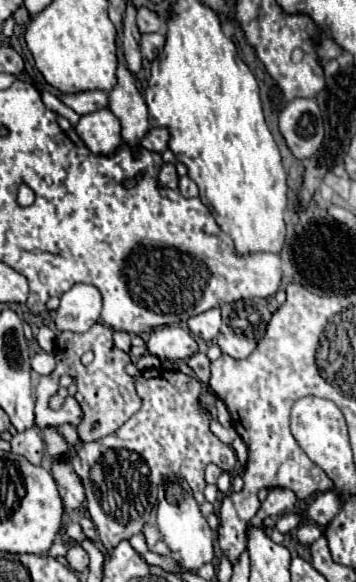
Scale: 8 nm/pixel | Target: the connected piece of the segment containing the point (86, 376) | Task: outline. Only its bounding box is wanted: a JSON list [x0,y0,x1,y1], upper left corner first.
[42,323,140,441]

